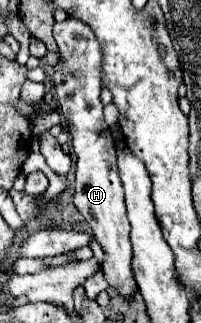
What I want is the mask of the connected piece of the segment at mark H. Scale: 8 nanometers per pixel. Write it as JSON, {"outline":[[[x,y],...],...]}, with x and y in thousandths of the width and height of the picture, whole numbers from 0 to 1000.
{"outline":[[[343,53],[303,71],[274,71],[264,115],[294,139],[303,189],[274,201],[264,269],[274,307],[303,331],[303,350],[333,375],[353,443],[383,480],[383,523],[373,523],[373,641],[453,697],[473,740],[502,752],[522,777],[522,802],[502,814],[512,851],[582,901],[592,920],[652,932],[662,907],[682,901],[662,833],[652,833],[652,746],[642,746],[642,678],[612,622],[612,573],[582,529],[582,480],[572,480],[572,430],[552,424],[542,393],[512,375],[512,325],[493,313],[502,288],[502,139],[463,96]]]}

